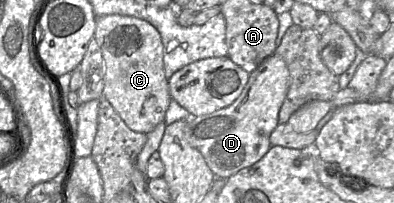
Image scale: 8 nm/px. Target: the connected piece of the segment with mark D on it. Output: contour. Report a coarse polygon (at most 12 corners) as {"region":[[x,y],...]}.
{"region":[[266,58],[228,107],[191,117],[186,139],[216,178],[263,158],[290,85]]}

